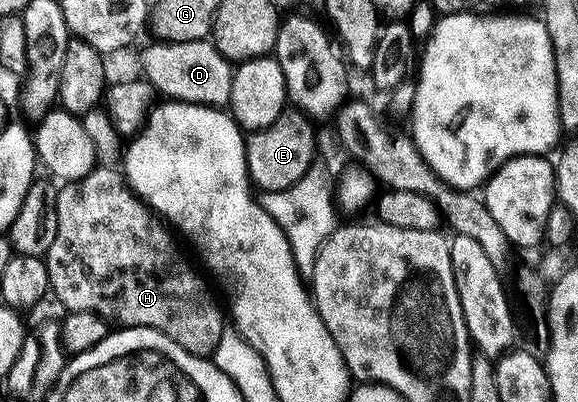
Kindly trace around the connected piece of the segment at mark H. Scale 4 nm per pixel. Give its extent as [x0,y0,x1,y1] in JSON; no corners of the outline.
[45,165,225,356]

